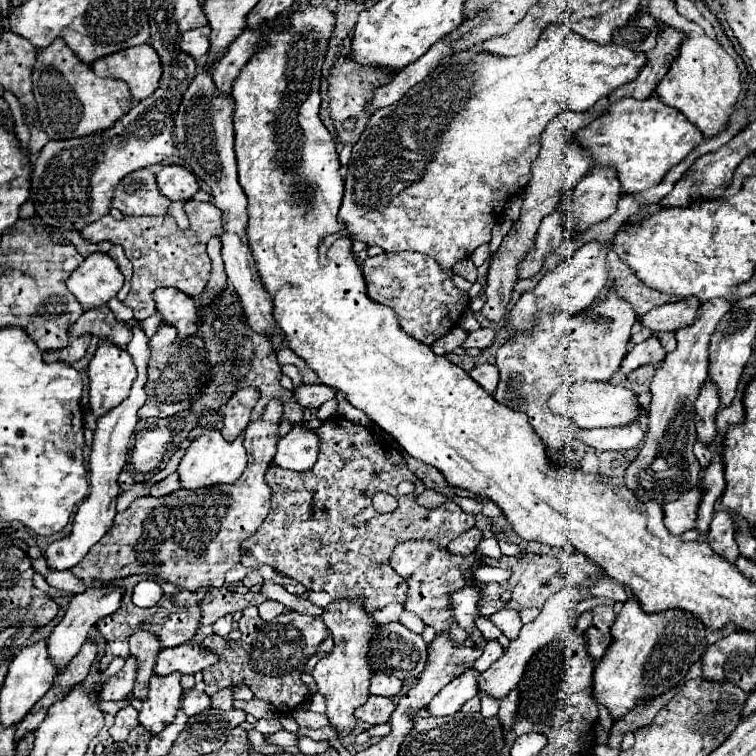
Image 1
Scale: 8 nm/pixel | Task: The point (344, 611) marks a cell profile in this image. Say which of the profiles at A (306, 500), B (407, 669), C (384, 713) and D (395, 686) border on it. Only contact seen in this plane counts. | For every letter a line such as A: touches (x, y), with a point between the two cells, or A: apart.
A: touches (354, 599)
B: touches (368, 650)
C: touches (360, 706)
D: touches (369, 684)

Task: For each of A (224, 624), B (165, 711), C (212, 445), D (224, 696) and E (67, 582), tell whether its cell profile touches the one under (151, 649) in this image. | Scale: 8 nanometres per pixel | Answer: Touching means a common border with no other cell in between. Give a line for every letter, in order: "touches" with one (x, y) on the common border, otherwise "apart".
A: apart
B: touches (148, 689)
C: apart
D: apart
E: apart

